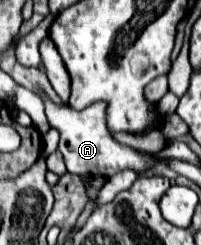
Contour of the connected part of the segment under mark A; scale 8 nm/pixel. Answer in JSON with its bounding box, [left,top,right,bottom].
[38,92,162,178]

